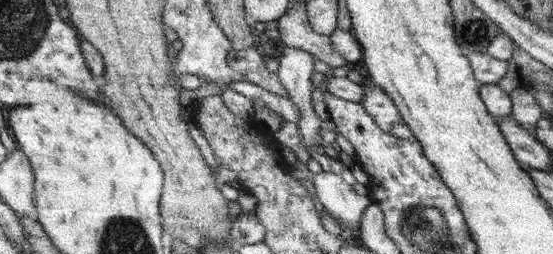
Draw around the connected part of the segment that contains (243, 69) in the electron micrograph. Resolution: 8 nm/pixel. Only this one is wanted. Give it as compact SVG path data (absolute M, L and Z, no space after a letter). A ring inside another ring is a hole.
M247 47L245 49L235 49L230 53L230 68L239 72L249 82L254 82L259 86L283 97L288 96L287 88L275 72L267 68L267 56L259 47Z

